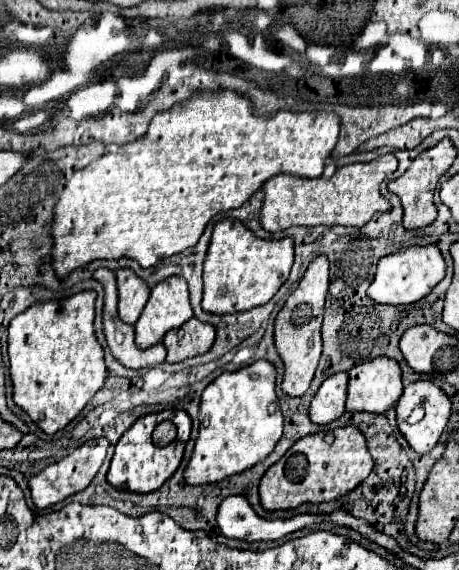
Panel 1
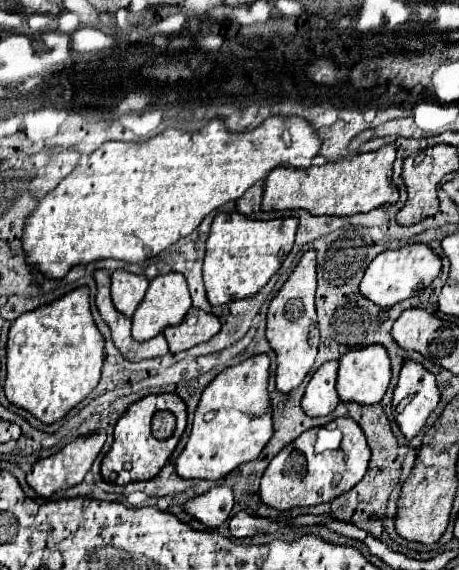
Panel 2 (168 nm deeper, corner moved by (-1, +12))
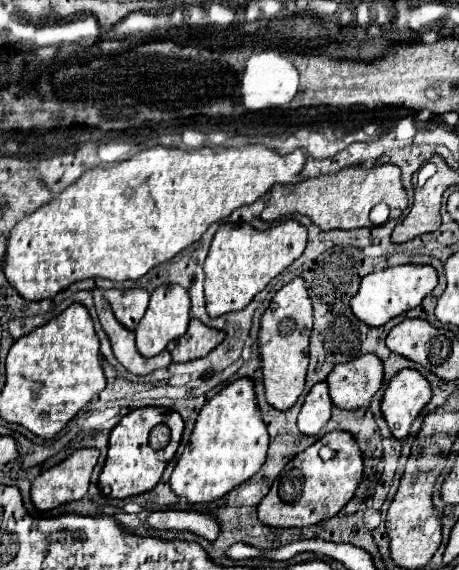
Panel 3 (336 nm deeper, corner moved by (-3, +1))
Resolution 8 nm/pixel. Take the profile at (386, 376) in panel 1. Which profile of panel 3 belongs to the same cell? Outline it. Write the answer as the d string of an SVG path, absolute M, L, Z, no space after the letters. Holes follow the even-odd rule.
M362 355L348 363L340 363L328 375L330 399L336 407L346 411L370 407L382 383L384 367L376 355Z

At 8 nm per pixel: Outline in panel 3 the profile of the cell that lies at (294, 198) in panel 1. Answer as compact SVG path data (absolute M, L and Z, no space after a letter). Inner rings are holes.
M352 165L334 175L312 177L304 181L296 181L290 185L274 185L268 195L266 209L262 211L262 221L276 221L288 213L302 213L312 219L322 231L332 229L358 229L370 225L370 211L378 203L386 203L390 207L390 219L396 219L406 209L406 191L400 183L400 167L396 165L374 165L360 167Z

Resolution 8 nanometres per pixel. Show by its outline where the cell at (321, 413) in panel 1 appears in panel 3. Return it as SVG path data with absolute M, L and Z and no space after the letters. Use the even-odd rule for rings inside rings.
M320 381L306 395L304 405L298 415L298 429L304 435L316 435L330 421L332 415L332 399L328 395L328 383Z

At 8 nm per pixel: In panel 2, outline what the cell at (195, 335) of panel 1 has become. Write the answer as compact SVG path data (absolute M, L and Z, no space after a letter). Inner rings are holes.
M190 308L182 324L166 328L162 334L168 340L170 352L182 352L192 346L208 342L212 336L220 332L220 326L222 324L214 314L202 312L198 308Z

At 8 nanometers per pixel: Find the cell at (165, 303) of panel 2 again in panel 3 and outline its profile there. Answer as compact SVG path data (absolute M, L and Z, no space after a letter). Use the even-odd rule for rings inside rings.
M160 285L152 295L150 295L150 305L146 309L146 315L142 317L142 321L136 327L136 347L144 357L154 357L160 351L166 349L166 345L172 339L178 339L180 335L184 335L184 331L188 329L188 321L190 321L190 295L188 291L184 291L184 287L180 285Z

